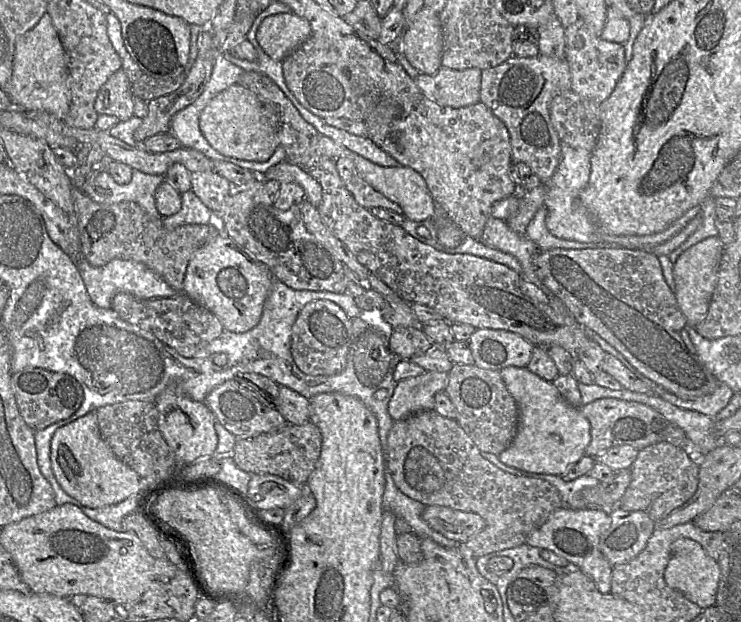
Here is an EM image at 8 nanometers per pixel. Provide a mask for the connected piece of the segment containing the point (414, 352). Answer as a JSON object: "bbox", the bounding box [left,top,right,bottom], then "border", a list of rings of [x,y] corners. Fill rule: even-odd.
{"bbox":[389,327,435,360],"border":[[[413,327],[396,328],[389,339],[390,350],[402,360],[424,355],[435,347],[422,329]]]}

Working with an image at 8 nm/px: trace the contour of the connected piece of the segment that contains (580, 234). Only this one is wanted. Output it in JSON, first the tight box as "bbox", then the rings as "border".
{"bbox":[543,143,702,248],"border":[[[562,143],[560,162],[552,177],[546,182],[543,182],[546,190],[543,206],[547,210],[545,223],[549,232],[555,237],[582,243],[611,245],[613,248],[650,248],[671,239],[701,211],[702,203],[688,210],[665,230],[651,235],[617,236],[608,233],[580,200],[580,193],[587,186],[590,177],[590,155],[591,154],[585,149],[576,149]]]}

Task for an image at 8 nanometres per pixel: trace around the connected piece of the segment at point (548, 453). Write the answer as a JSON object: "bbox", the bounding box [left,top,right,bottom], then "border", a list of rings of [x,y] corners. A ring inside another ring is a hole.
{"bbox":[499,367,591,476],"border":[[[507,367],[499,371],[509,393],[519,409],[517,434],[511,445],[501,452],[499,460],[505,465],[535,474],[562,476],[568,468],[576,464],[586,453],[591,441],[590,422],[579,408],[569,404],[552,382],[546,381],[525,368]]]}

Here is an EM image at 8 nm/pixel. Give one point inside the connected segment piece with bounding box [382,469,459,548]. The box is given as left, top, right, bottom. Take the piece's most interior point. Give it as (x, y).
(402, 506)

